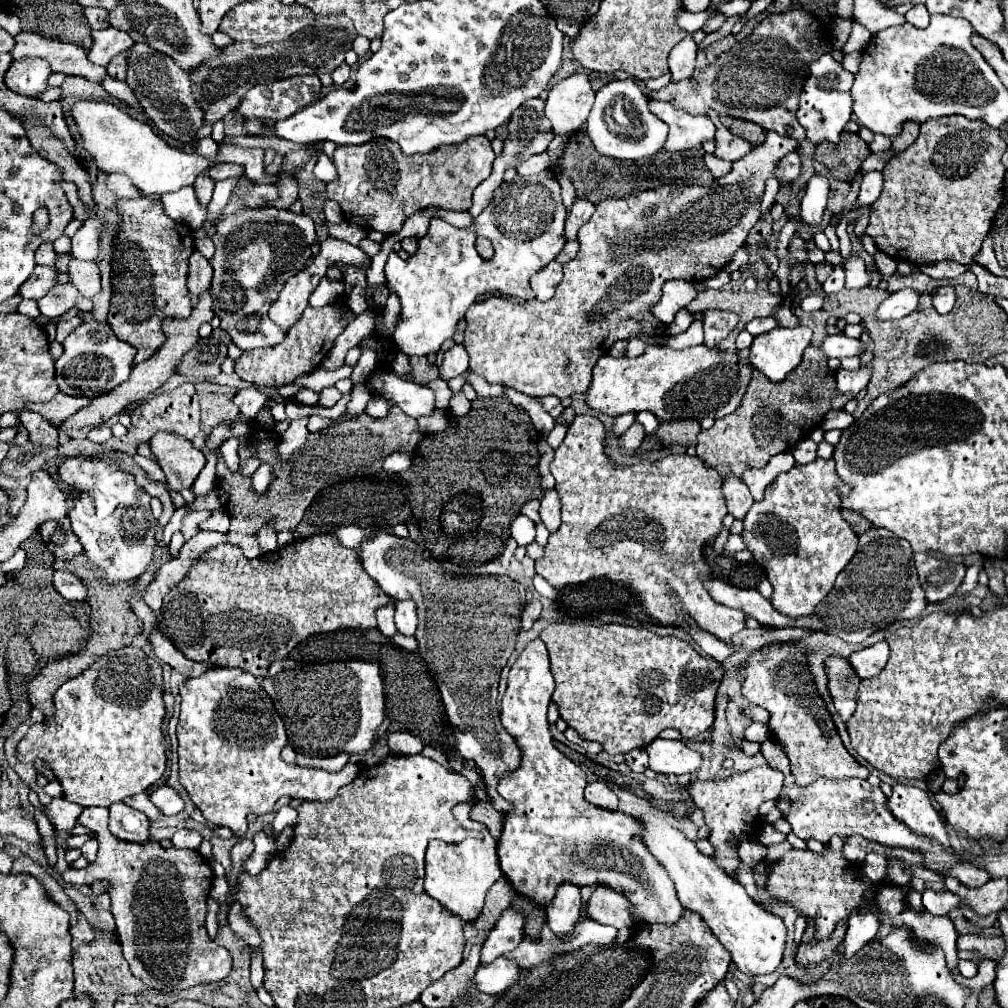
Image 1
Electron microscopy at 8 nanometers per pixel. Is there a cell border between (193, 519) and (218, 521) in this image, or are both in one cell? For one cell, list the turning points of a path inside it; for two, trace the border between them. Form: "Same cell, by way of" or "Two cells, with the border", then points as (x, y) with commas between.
Two cells, with the border (200, 530), (199, 523), (202, 523), (203, 521), (209, 519), (213, 512)

